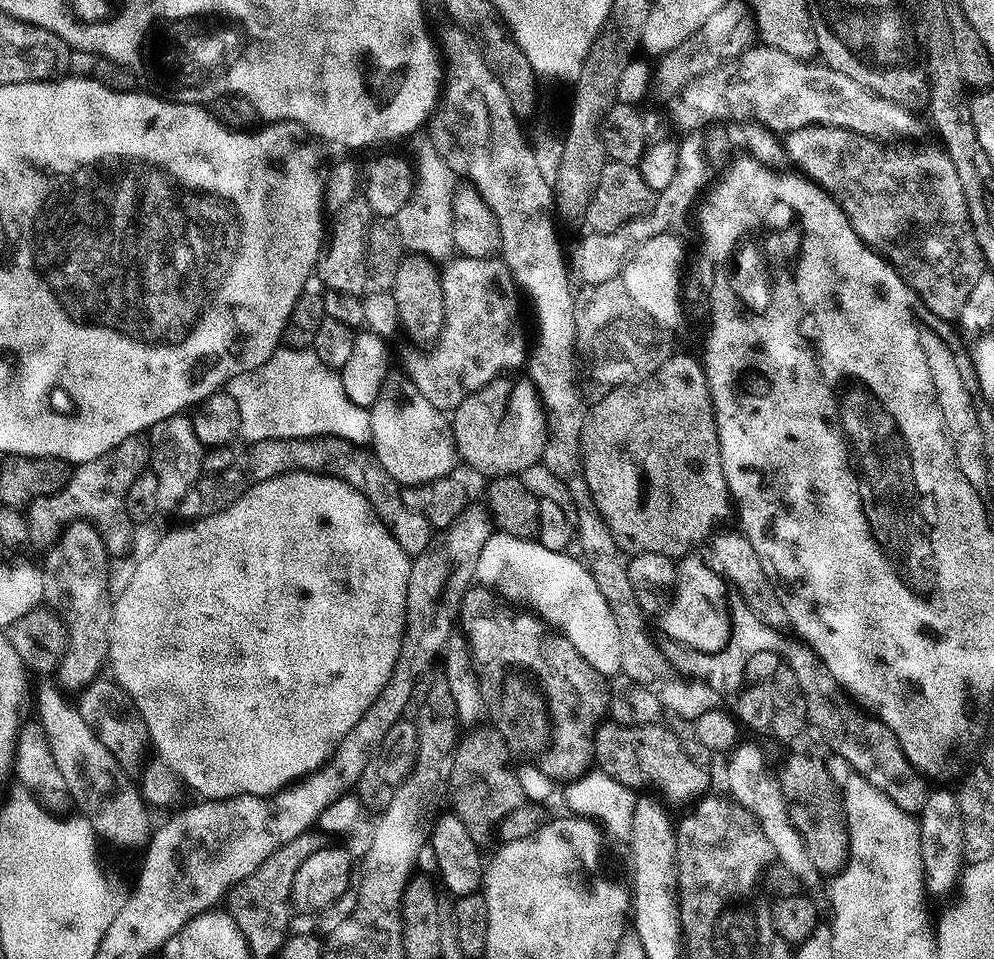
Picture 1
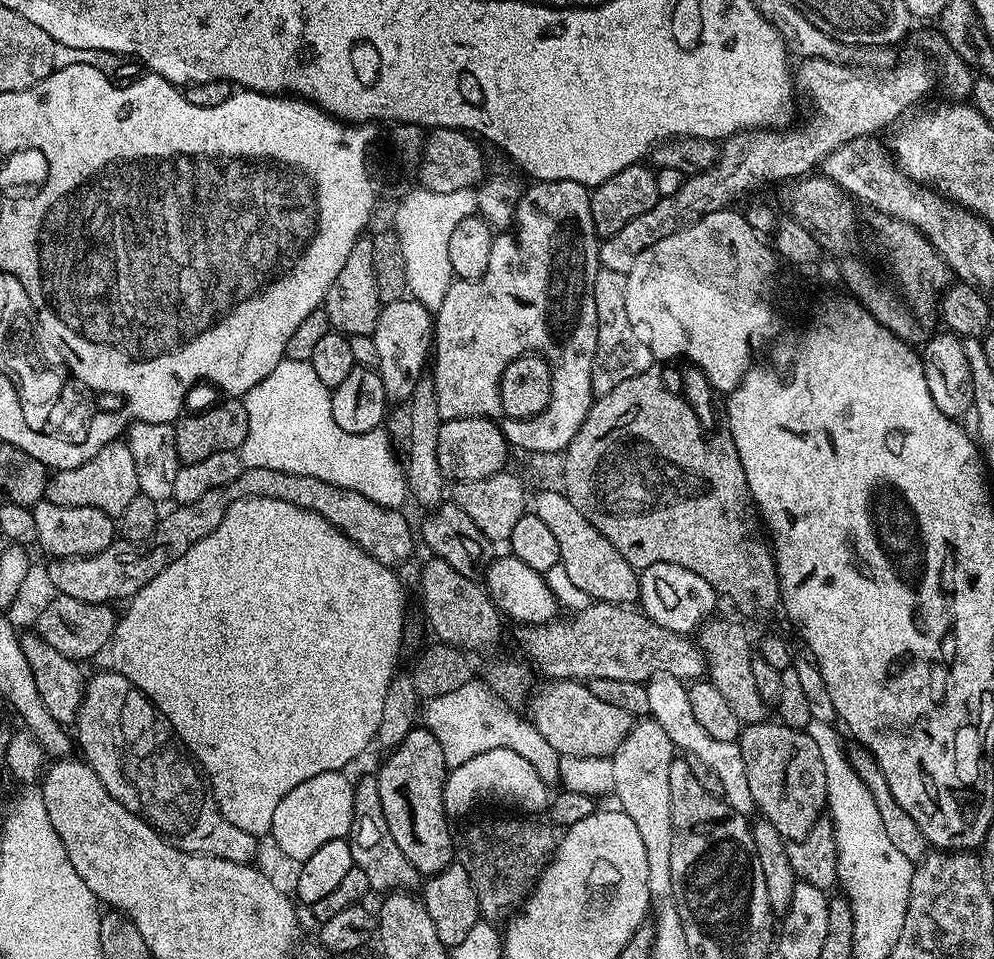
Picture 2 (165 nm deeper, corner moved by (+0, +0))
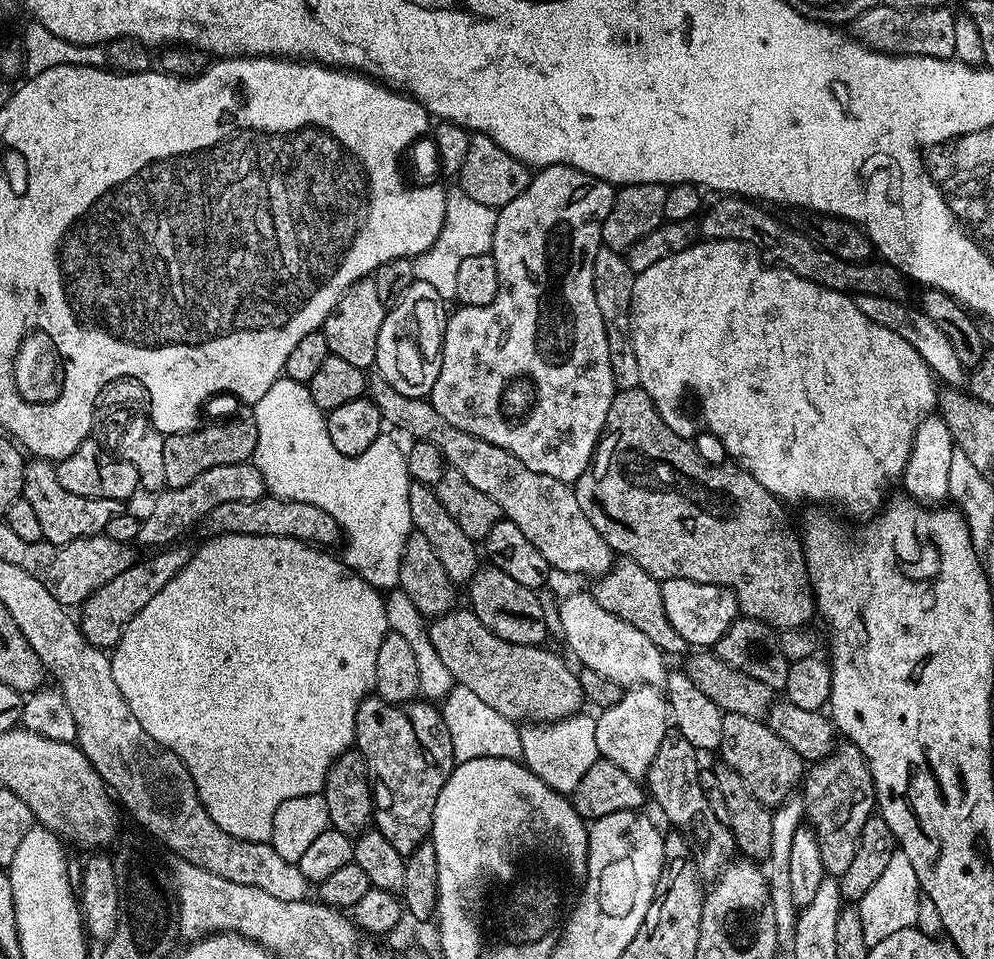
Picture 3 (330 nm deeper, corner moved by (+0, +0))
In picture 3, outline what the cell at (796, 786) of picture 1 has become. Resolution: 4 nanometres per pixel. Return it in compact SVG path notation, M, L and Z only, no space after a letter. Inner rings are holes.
M724 713L718 752L724 755L723 763L744 779L754 798L761 800L765 806L783 805L793 795L791 792L801 787L806 775L806 761L787 742L778 738L763 719L754 716Z

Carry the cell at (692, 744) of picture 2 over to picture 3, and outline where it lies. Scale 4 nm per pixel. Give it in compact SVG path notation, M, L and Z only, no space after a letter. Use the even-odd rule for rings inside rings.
M591 593L574 594L560 610L560 622L568 644L580 664L626 690L633 687L660 686L667 681L669 666L664 665L665 653L646 634L622 622L602 609Z

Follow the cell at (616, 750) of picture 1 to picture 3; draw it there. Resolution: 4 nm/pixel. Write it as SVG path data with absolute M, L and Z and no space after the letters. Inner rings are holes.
M453 610L446 616L433 619L428 625L430 641L434 648L438 650L438 655L442 658L442 663L452 675L456 684L462 684L474 690L486 706L491 706L493 710L498 710L507 720L521 722L520 720L530 720L536 726L551 725L560 720L577 715L581 711L580 703L585 703L586 697L580 685L579 678L575 671L568 669L568 664L560 656L555 656L552 652L547 652L547 647L535 644L511 644L502 638L498 638L478 618L471 610Z

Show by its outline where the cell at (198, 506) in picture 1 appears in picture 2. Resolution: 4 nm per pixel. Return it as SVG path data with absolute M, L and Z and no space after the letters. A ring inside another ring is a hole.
M245 468L242 474L238 474L238 478L234 478L234 482L230 482L218 490L210 490L210 494L202 494L202 498L198 498L198 502L173 507L173 512L169 516L167 513L161 519L154 534L145 544L130 546L127 540L120 538L109 548L93 556L66 556L49 559L46 567L50 581L59 595L78 598L91 604L107 604L117 602L116 600L127 601L134 594L138 594L138 590L142 590L142 586L146 586L146 582L150 582L155 576L162 574L162 570L166 570L166 566L170 566L170 562L174 562L174 558L182 558L182 554L186 554L186 550L190 550L190 546L194 546L194 542L206 538L206 534L213 532L218 527L218 522L222 522L224 512L233 502L242 498L258 498L259 496L278 498L282 502L290 502L299 508L316 512L322 518L326 518L326 522L333 524L339 532L345 532L355 544L365 548L378 562L389 566L404 566L409 563L408 555L412 552L414 528L408 525L403 511L395 508L383 508L378 502L363 496L361 492L355 492L349 488L339 488L330 482L322 482L322 478L312 478L306 474L286 474L282 470Z

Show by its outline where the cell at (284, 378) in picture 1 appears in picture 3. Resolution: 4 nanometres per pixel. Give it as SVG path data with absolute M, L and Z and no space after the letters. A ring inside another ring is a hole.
M276 380L274 386L270 386L270 390L266 390L266 394L262 394L260 401L254 405L254 412L258 442L251 463L255 464L262 474L265 489L271 495L281 496L284 500L310 502L334 517L345 533L351 532L352 544L356 548L350 549L348 556L352 559L357 573L351 572L342 561L335 560L328 553L331 551L310 544L307 540L298 540L295 536L259 536L227 532L224 536L205 539L205 544L189 555L188 561L174 574L174 578L170 578L170 582L166 582L166 586L162 586L162 590L158 590L158 594L154 594L154 598L150 598L150 602L146 602L146 606L138 610L138 614L134 614L122 638L116 647L111 649L110 659L114 682L118 682L118 690L122 690L122 696L126 698L134 718L140 723L142 730L150 734L150 738L154 738L163 748L169 748L174 754L178 754L178 758L182 758L194 778L200 801L202 806L206 806L210 818L214 818L214 822L218 822L218 826L222 826L222 830L226 830L226 834L234 838L250 842L268 842L271 841L274 830L274 810L278 810L278 806L282 806L282 802L290 798L323 793L324 783L328 781L328 772L331 771L332 765L353 747L360 706L373 695L376 687L374 669L378 663L378 650L390 631L385 597L376 593L376 588L391 590L399 585L402 554L414 529L408 497L408 458L405 449L400 449L388 434L380 435L366 451L356 456L347 456L340 452L328 433L325 409L317 406L307 383L302 380Z

